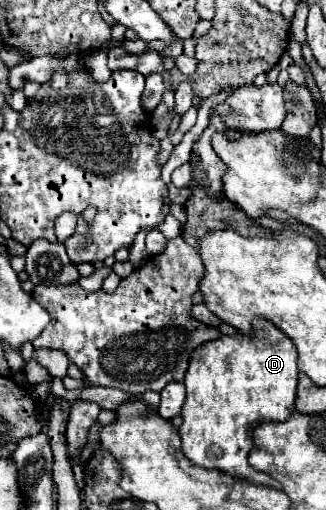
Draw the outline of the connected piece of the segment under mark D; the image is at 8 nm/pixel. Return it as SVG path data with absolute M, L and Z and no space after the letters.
M254 318L254 332L252 334L236 334L236 336L220 336L212 342L202 344L200 348L190 354L190 366L186 370L184 386L186 386L186 402L182 406L182 450L192 464L204 468L216 468L228 472L234 478L244 478L254 484L266 484L278 488L268 474L254 470L248 464L248 452L252 450L252 436L250 424L260 422L284 422L294 412L294 398L296 398L296 384L298 384L298 368L296 368L296 346L292 340L278 330L266 318Z

